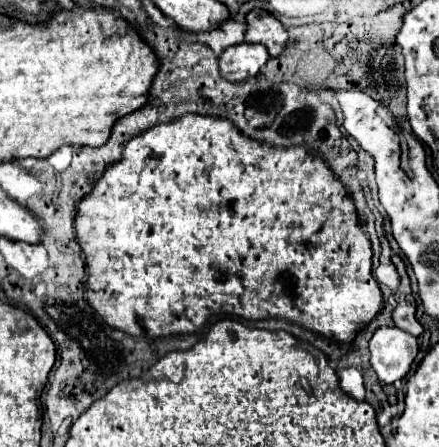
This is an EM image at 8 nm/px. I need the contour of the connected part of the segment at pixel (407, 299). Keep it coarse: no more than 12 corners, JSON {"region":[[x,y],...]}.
{"region":[[392,257],[402,279],[396,291],[398,305],[394,325],[418,337],[422,325],[416,321],[416,299],[404,261]]}

